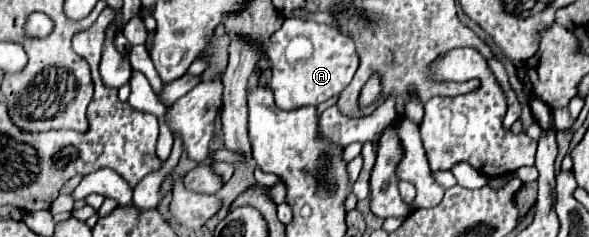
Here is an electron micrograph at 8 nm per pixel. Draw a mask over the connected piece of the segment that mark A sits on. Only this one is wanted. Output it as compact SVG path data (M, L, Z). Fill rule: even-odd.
M286 19L284 25L278 29L278 33L274 33L274 39L270 39L270 51L266 53L270 59L270 73L272 73L270 89L274 93L276 105L286 111L294 111L306 105L316 107L328 101L330 97L342 93L352 81L360 63L356 45L352 43L350 37L346 37L344 33L336 31L330 25L322 25L312 19ZM294 37L306 37L312 41L314 51L306 61L296 61L296 63L286 61L284 49Z

